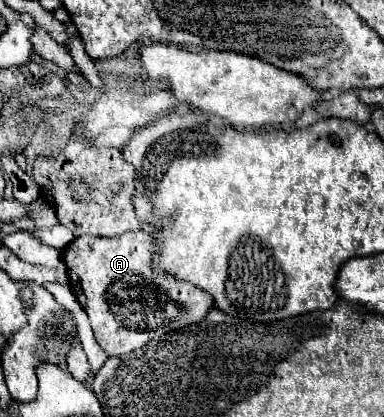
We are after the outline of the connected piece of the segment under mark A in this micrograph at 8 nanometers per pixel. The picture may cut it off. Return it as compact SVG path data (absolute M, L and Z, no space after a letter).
M125 231L117 237L91 237L83 235L73 239L63 251L63 263L67 265L67 275L73 291L81 307L87 311L97 343L103 347L107 355L123 355L133 349L139 349L153 337L165 335L173 329L181 329L185 325L193 325L209 313L213 307L213 299L203 289L197 289L193 283L173 281L165 275L155 275L151 271L151 261L155 259L153 239L145 231Z

